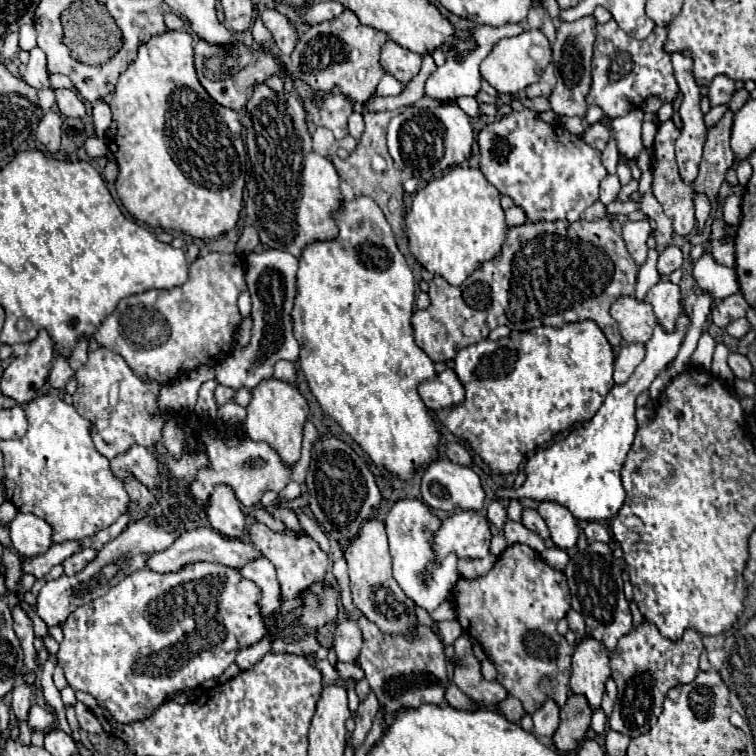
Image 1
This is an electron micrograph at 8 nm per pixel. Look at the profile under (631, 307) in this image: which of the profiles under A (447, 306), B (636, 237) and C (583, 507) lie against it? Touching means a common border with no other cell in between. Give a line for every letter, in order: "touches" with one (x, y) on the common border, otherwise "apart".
A: touches (613, 317)
B: apart
C: touches (651, 335)

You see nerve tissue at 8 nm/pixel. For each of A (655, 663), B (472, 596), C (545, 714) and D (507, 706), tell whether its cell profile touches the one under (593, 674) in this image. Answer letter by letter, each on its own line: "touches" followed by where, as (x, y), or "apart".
A: touches (609, 665)
B: touches (570, 669)
C: apart
D: apart

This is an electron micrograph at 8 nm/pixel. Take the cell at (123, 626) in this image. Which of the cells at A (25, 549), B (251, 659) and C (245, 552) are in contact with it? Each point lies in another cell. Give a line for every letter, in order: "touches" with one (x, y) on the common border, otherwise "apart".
A: apart
B: touches (249, 646)
C: touches (192, 563)

